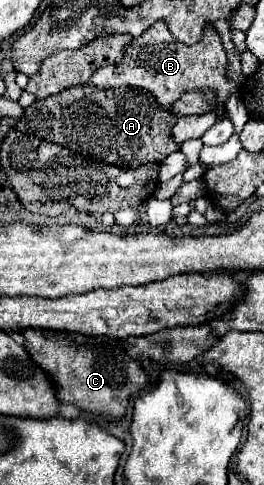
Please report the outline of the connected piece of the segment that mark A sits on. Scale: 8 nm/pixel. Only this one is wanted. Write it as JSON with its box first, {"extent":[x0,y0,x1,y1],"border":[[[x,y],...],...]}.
{"extent":[17,85,179,169],"border":[[[85,85],[35,101],[17,121],[17,129],[21,133],[69,147],[69,151],[77,151],[79,155],[85,155],[85,147],[89,147],[87,157],[119,169],[137,169],[147,163],[161,163],[167,155],[179,149],[171,133],[173,119],[175,115],[157,107],[157,101],[147,91],[133,87],[103,91],[95,85]]]}

